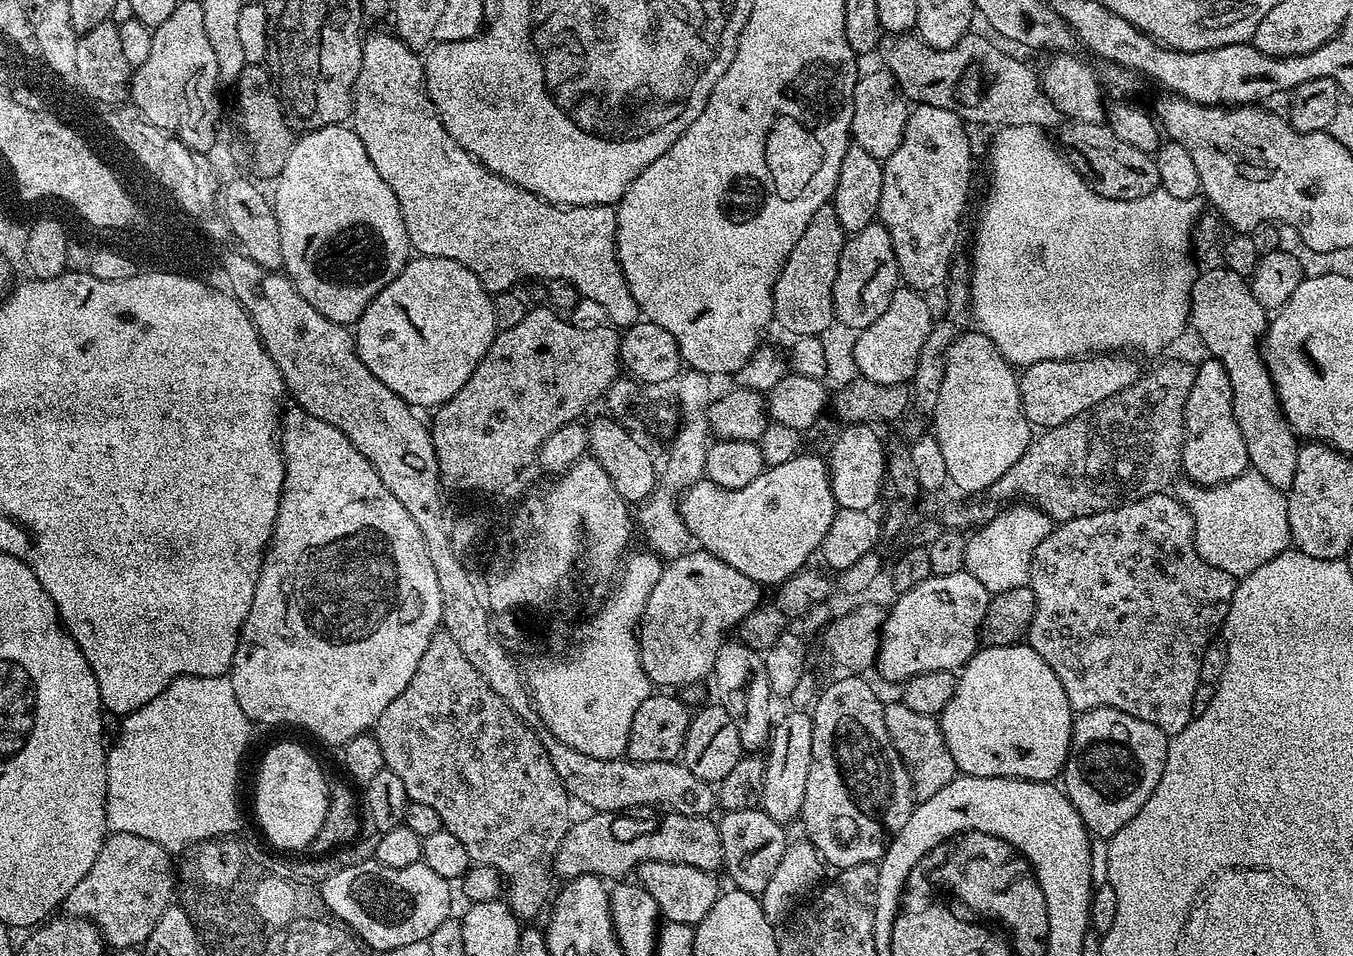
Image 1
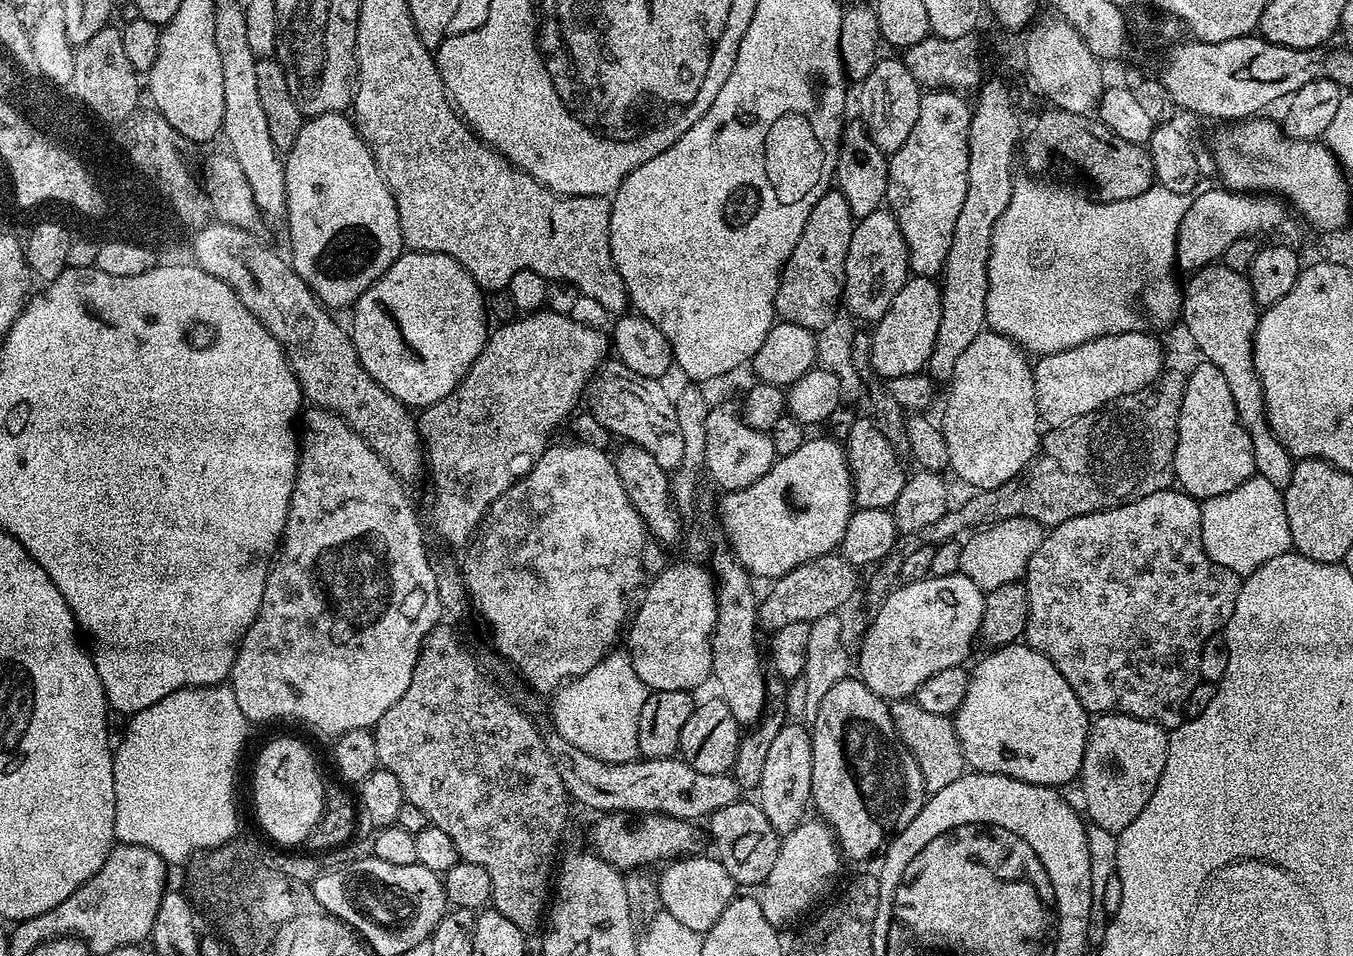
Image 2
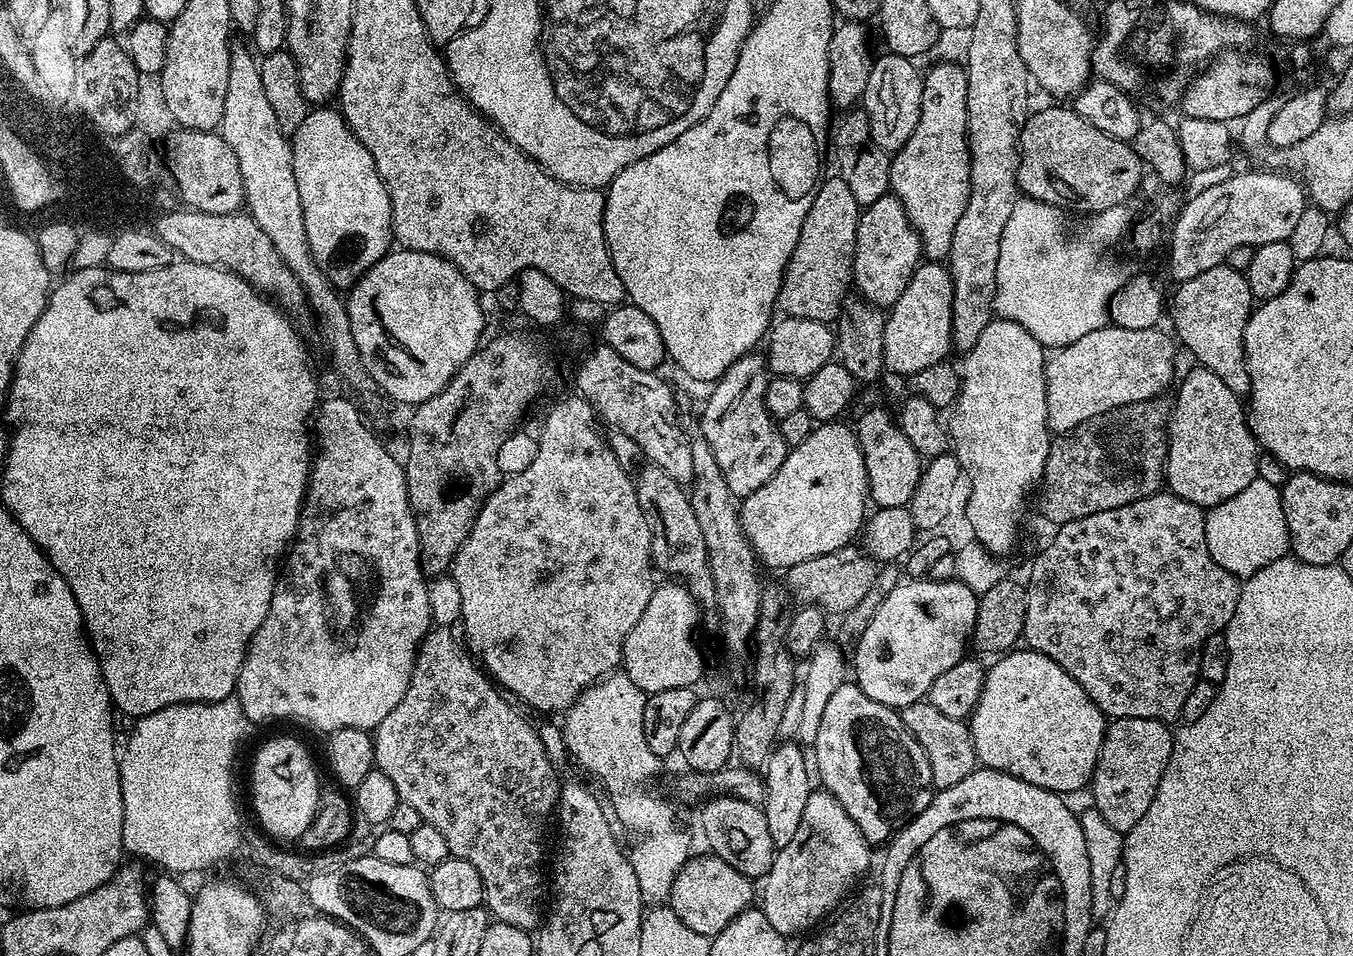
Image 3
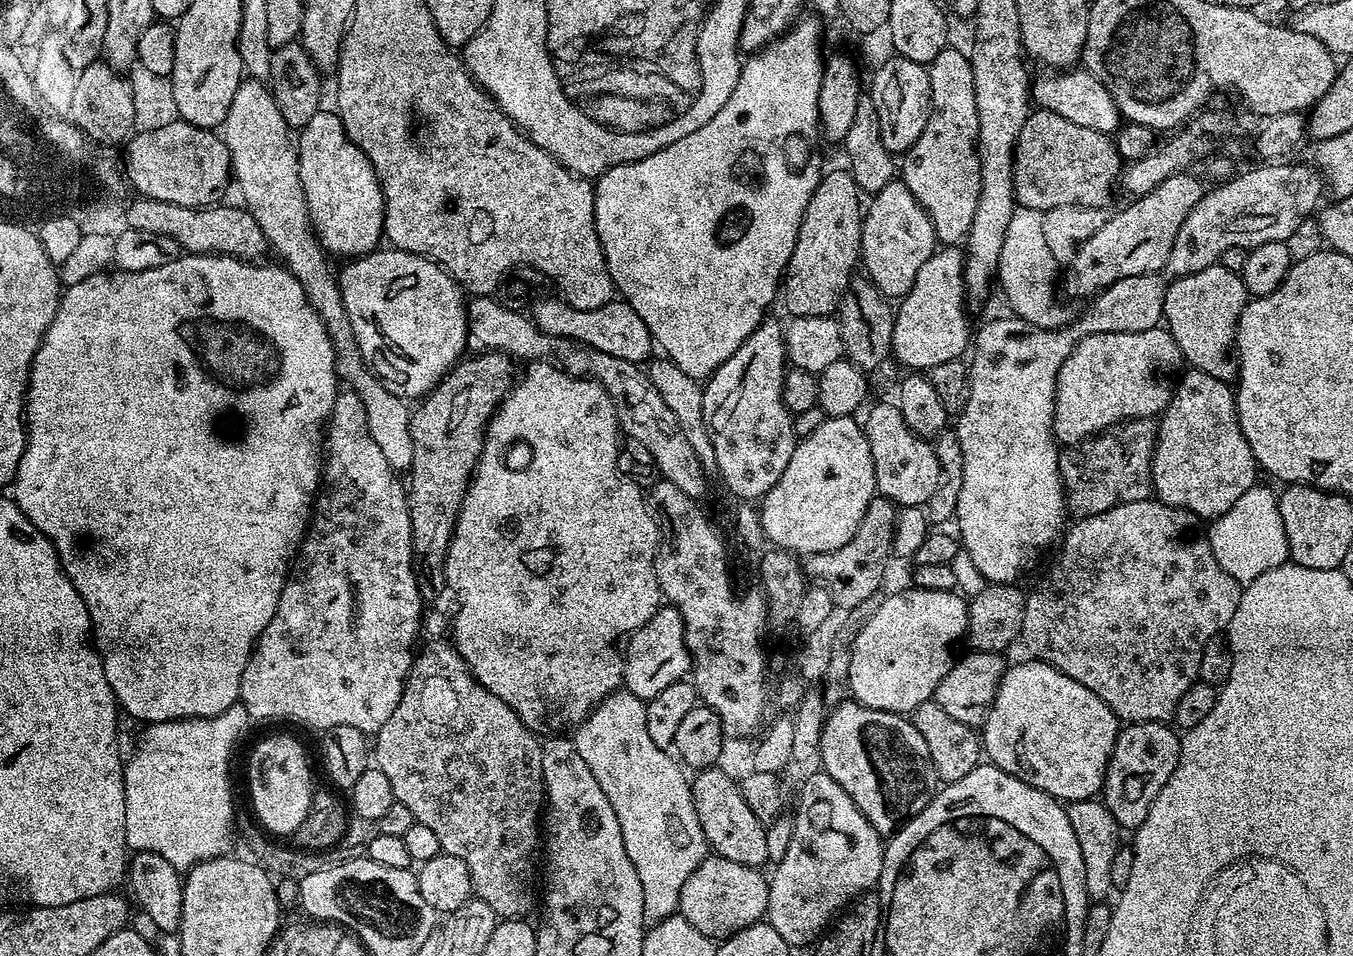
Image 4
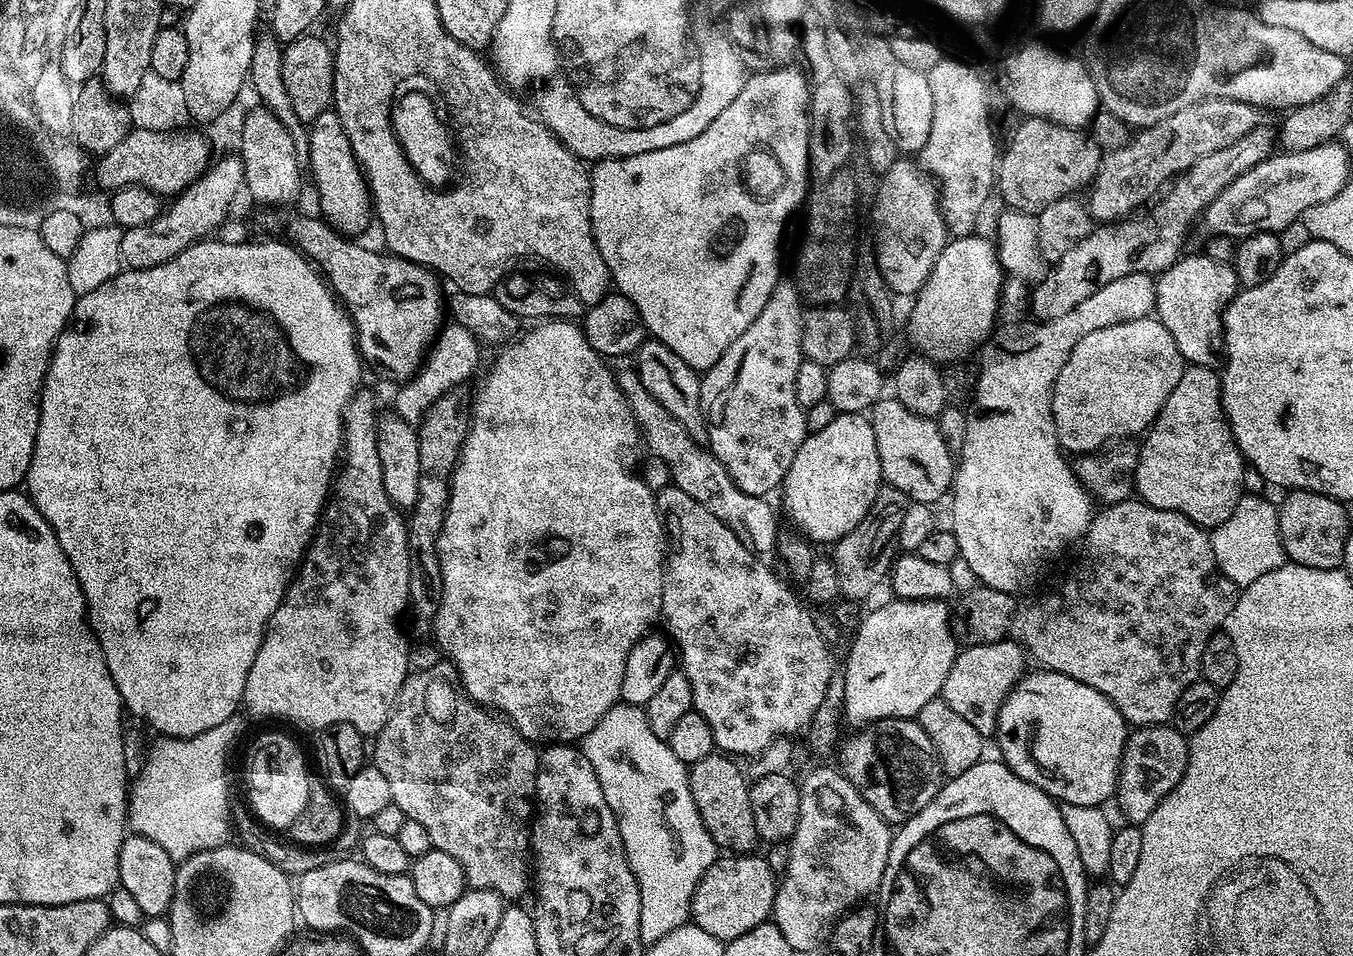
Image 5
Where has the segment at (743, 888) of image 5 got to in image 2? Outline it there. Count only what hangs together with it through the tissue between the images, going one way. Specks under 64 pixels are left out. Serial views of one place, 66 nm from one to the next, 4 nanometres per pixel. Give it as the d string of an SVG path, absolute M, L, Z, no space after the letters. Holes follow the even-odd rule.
M693 854L681 856L663 865L660 881L656 884L656 892L660 895L659 907L665 912L674 914L682 926L690 926L690 930L706 933L714 922L718 922L718 914L730 906L730 902L738 895L738 885L730 874L726 874L726 866L717 860L715 855Z

